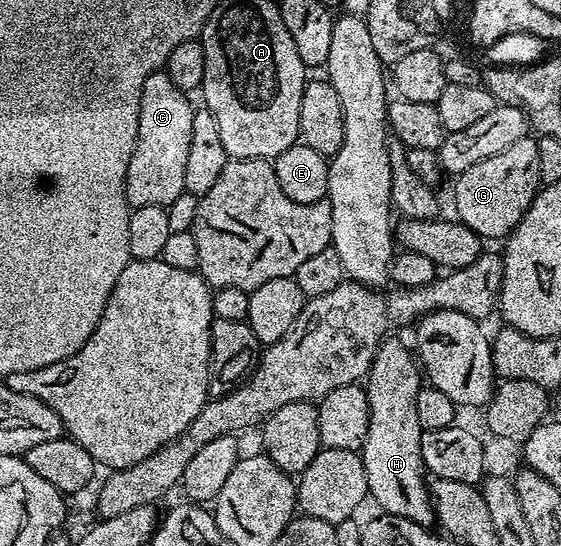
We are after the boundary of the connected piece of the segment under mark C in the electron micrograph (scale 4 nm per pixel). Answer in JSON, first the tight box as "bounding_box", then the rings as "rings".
{"bounding_box":[125,69,195,209],"rings":[[[163,69],[143,81],[137,140],[125,178],[125,196],[130,208],[155,205],[168,209],[175,197],[186,194],[183,176],[187,169],[187,152],[191,150],[191,121],[195,110],[189,99]]]}

